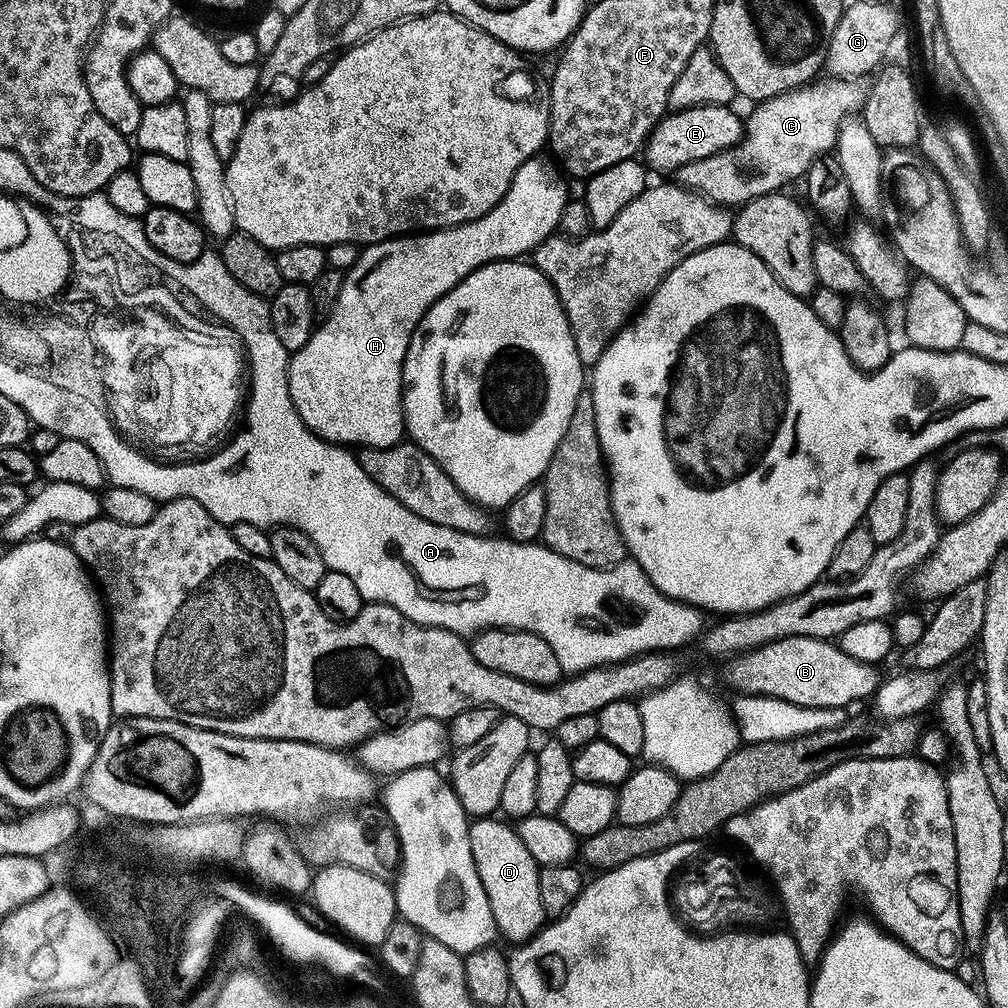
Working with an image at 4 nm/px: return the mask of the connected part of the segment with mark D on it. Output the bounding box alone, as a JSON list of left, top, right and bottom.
[469,818,546,942]

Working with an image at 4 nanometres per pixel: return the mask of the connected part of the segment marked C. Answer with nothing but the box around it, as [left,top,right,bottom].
[675,78,866,206]

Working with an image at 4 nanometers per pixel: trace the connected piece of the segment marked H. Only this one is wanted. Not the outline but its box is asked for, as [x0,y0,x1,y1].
[288,154,570,448]

